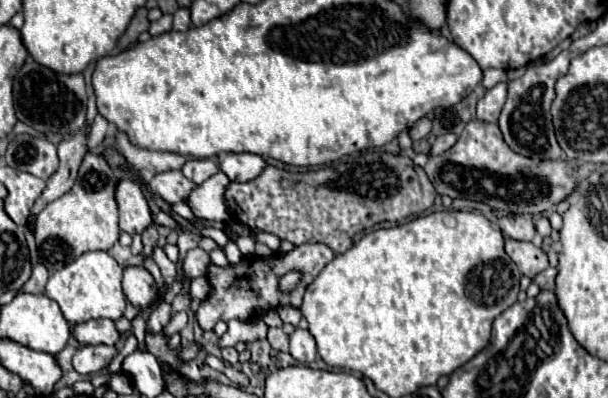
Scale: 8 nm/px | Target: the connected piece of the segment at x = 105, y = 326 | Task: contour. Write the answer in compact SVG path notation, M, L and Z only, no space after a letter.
M85 321L71 325L71 335L81 343L81 345L115 345L119 341L119 333L113 325L113 321Z

